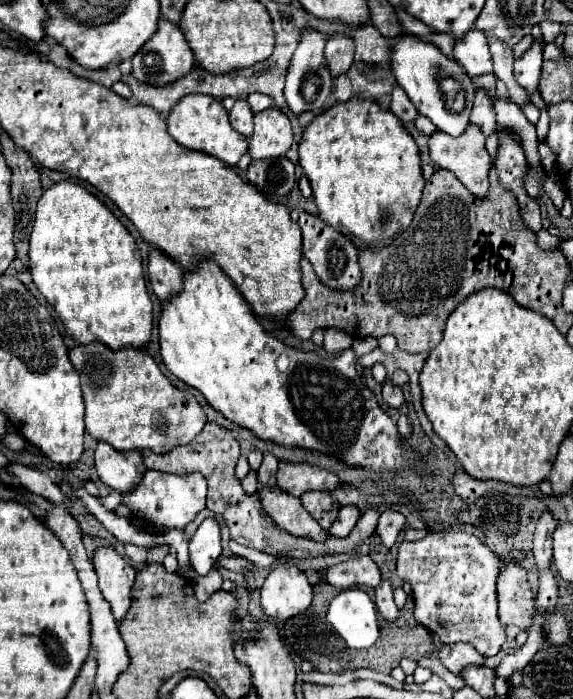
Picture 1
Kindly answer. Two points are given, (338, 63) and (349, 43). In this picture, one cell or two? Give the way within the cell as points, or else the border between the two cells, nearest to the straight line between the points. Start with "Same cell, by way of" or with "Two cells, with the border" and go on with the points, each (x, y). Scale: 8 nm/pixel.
Same cell, by way of (348, 56)

